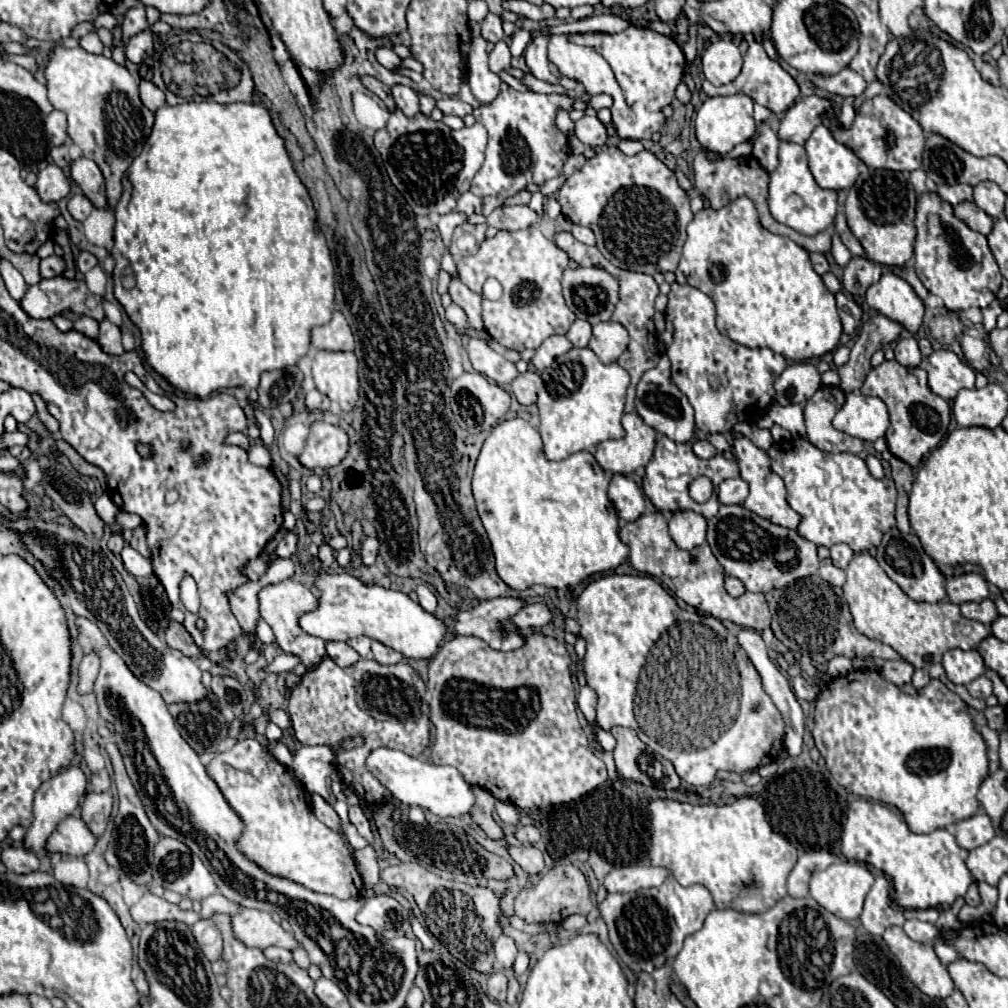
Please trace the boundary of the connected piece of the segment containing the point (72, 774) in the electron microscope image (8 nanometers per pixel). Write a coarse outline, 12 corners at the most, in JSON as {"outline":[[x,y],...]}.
{"outline":[[63,768],[35,792],[25,846],[39,852],[83,802],[87,776]]}

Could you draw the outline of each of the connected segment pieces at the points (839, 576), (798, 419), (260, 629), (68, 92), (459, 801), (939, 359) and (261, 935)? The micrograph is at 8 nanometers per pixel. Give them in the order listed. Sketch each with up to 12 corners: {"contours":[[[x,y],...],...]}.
{"contours":[[[829,558],[821,562],[819,576],[833,586],[843,586],[845,572]],[[771,404],[761,416],[761,428],[779,424],[805,436],[803,408],[797,404]],[[259,618],[255,634],[263,644],[275,640],[269,624]],[[57,44],[43,72],[107,206],[155,114],[129,70]],[[391,748],[367,770],[405,806],[463,816],[475,798],[453,766]],[[951,350],[923,358],[929,388],[955,400],[975,388],[975,372]],[[243,908],[231,916],[237,940],[251,948],[299,942],[269,912]]]}

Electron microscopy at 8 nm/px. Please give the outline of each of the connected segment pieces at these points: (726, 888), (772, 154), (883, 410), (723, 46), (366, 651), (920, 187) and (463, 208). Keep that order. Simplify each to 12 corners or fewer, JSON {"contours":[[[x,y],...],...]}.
{"contours":[[[647,800],[645,858],[717,908],[781,900],[797,848],[763,806]],[[769,124],[757,126],[753,156],[767,172],[777,168],[777,136]],[[851,392],[833,426],[875,442],[889,426],[879,398]],[[731,40],[703,54],[703,74],[715,86],[741,72],[743,56]],[[351,638],[349,644],[361,658],[371,658],[371,638]],[[923,169],[910,173],[909,183],[917,194],[927,191],[927,174]],[[475,194],[459,196],[455,210],[467,216],[481,208]]]}

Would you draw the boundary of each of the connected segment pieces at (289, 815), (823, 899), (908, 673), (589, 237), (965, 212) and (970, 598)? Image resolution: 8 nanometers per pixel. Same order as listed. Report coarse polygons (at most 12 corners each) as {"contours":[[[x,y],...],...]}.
{"contours":[[[256,738],[217,746],[207,774],[245,828],[237,850],[339,900],[355,860]],[[857,862],[813,874],[809,896],[837,918],[855,920],[873,874]],[[905,660],[885,662],[881,674],[893,684],[911,684],[913,666]],[[573,224],[571,234],[583,244],[595,244],[595,234]],[[973,202],[955,206],[955,214],[981,234],[993,230],[989,218]],[[977,572],[947,578],[947,596],[957,606],[989,598]]]}

